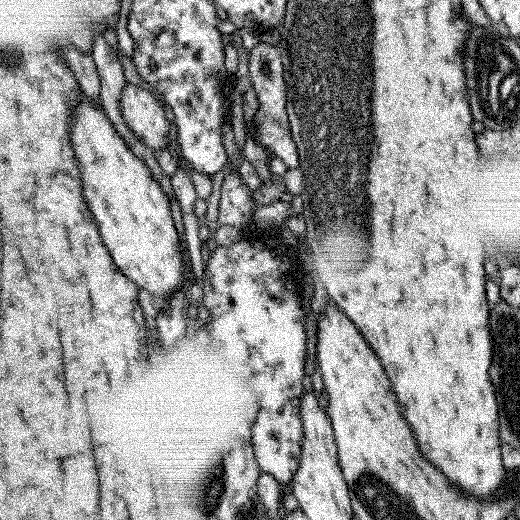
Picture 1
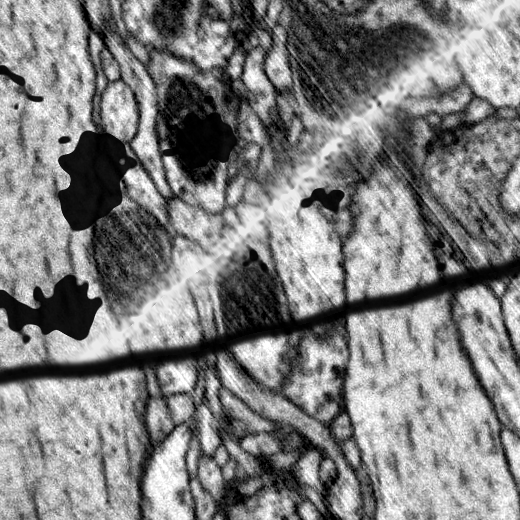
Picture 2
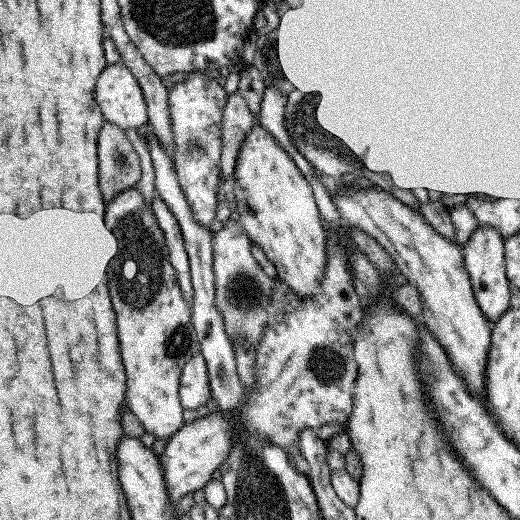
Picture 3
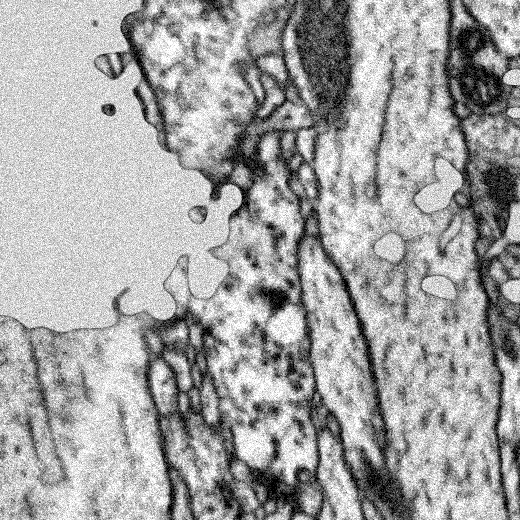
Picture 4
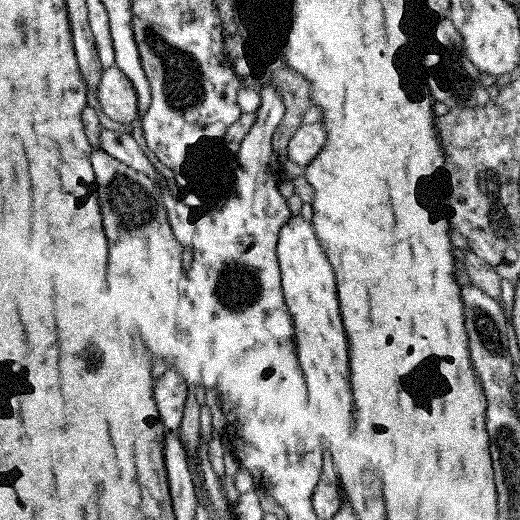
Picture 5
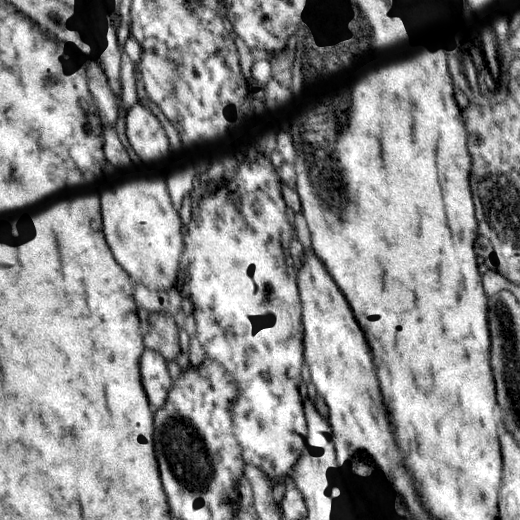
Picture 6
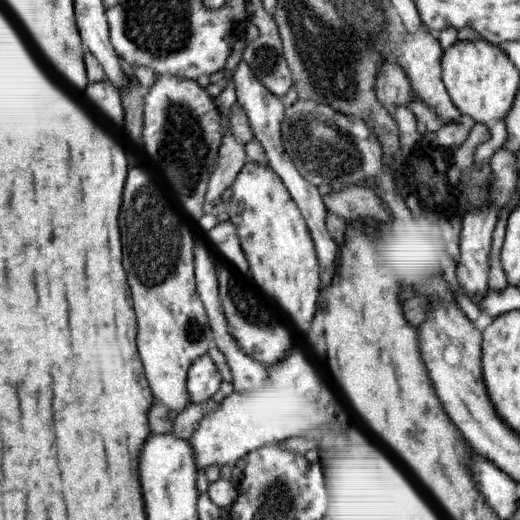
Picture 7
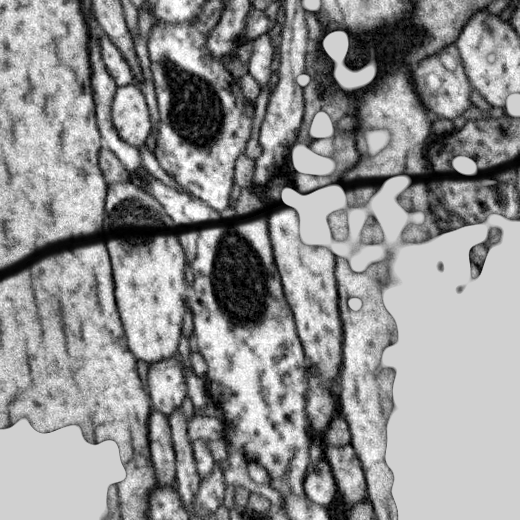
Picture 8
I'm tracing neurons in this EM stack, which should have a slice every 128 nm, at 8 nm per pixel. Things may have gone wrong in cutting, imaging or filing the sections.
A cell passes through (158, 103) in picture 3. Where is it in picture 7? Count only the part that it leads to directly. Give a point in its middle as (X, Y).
(94, 31)

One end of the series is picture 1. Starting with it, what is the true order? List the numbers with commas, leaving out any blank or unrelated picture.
1, 6, 4, 5, 8, 2, 7, 3

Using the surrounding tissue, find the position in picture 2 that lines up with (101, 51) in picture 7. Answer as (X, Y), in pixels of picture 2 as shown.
(115, 48)

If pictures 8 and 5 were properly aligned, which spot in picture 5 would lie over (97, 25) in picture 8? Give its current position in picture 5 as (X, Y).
(86, 7)

